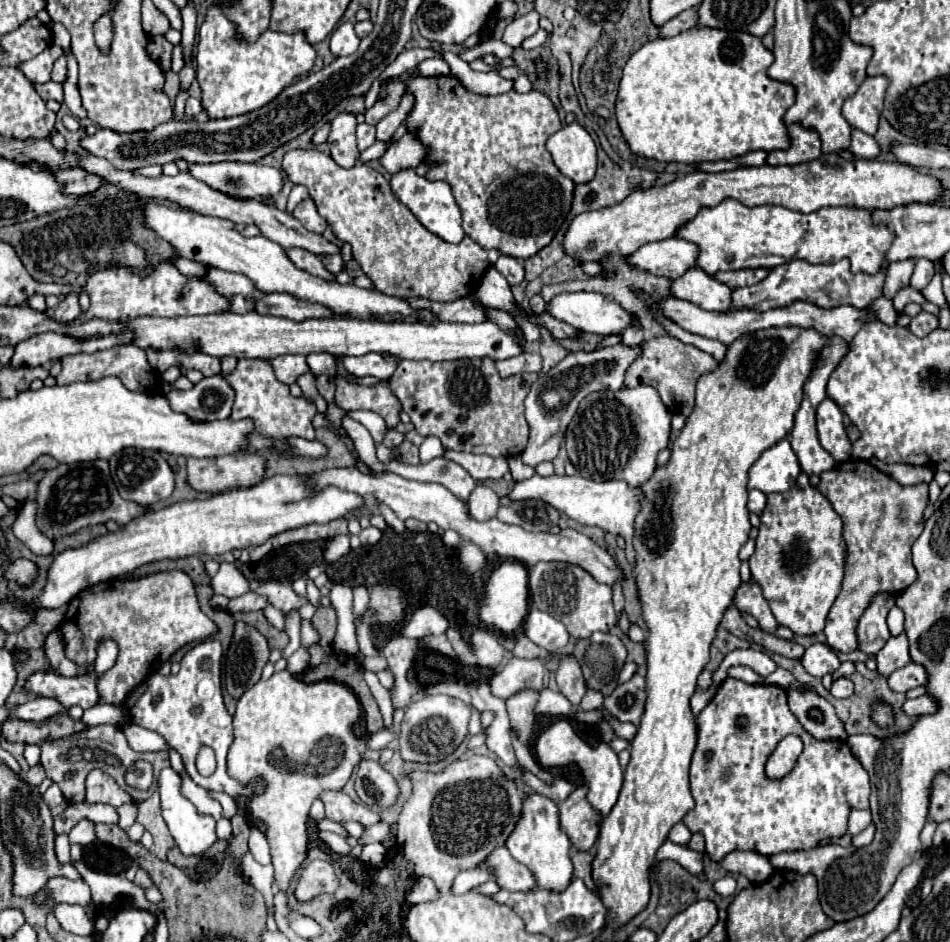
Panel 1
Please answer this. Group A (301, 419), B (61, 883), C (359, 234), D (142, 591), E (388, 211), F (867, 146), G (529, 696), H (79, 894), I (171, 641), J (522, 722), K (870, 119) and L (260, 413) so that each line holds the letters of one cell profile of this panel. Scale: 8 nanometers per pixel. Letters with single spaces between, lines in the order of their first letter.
A L
B H
C E
D I
F
G J
K

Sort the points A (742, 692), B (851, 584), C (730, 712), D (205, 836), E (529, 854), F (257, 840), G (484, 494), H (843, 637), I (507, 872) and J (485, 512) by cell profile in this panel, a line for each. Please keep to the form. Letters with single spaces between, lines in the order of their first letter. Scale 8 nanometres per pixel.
A C
B H
D
E
F
G J
I

